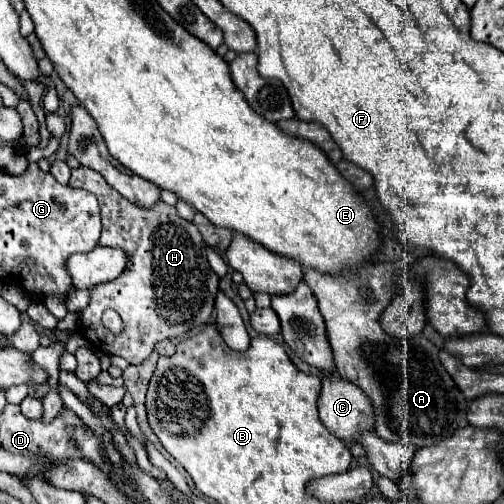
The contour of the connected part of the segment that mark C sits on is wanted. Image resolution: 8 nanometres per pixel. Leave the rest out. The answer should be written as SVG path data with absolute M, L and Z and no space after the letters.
M337 374L321 376L321 396L317 404L321 422L341 442L359 442L361 432L373 430L373 408L369 406L369 398L365 398L365 394L357 386L341 380Z

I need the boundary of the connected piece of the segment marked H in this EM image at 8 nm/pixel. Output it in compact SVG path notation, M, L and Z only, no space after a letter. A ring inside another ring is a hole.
M91 168L73 170L69 186L85 188L97 196L103 222L99 244L115 246L129 254L125 272L107 284L91 288L91 302L81 312L79 330L97 350L121 356L131 364L141 364L157 342L177 338L209 320L219 290L219 278L207 262L205 242L193 222L183 220L175 206L163 202L157 202L157 206L149 210L131 204ZM105 308L113 308L121 316L123 330L119 334L103 326L101 314Z

